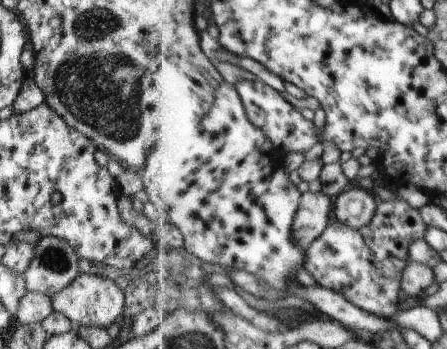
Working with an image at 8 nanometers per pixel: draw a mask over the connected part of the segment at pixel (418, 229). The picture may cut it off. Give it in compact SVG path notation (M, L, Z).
M381 196L377 215L368 226L358 230L340 220L330 225L307 250L305 268L319 285L343 293L351 303L370 310L374 316L392 314L400 294L404 294L404 272L390 256L408 256L416 240L426 240L429 227L421 209L412 208L400 196Z

